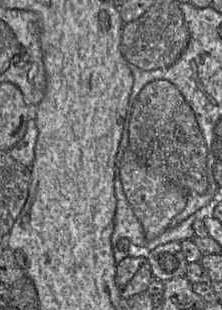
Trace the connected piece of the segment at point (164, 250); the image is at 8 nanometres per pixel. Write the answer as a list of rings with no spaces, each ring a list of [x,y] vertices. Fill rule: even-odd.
[[[168,242],[149,252],[147,259],[155,278],[167,281],[174,277],[185,276],[187,260],[180,242]]]

